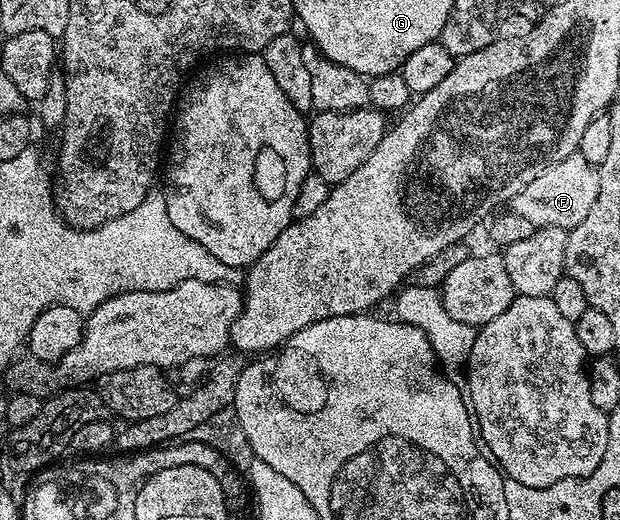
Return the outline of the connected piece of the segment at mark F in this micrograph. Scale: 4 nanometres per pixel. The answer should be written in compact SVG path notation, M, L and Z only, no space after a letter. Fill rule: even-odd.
M577 153L564 157L564 161L556 161L536 181L528 181L520 193L511 199L509 210L520 213L535 227L564 227L571 228L580 225L584 217L592 210L596 201L596 193L600 193L600 177L597 166Z

